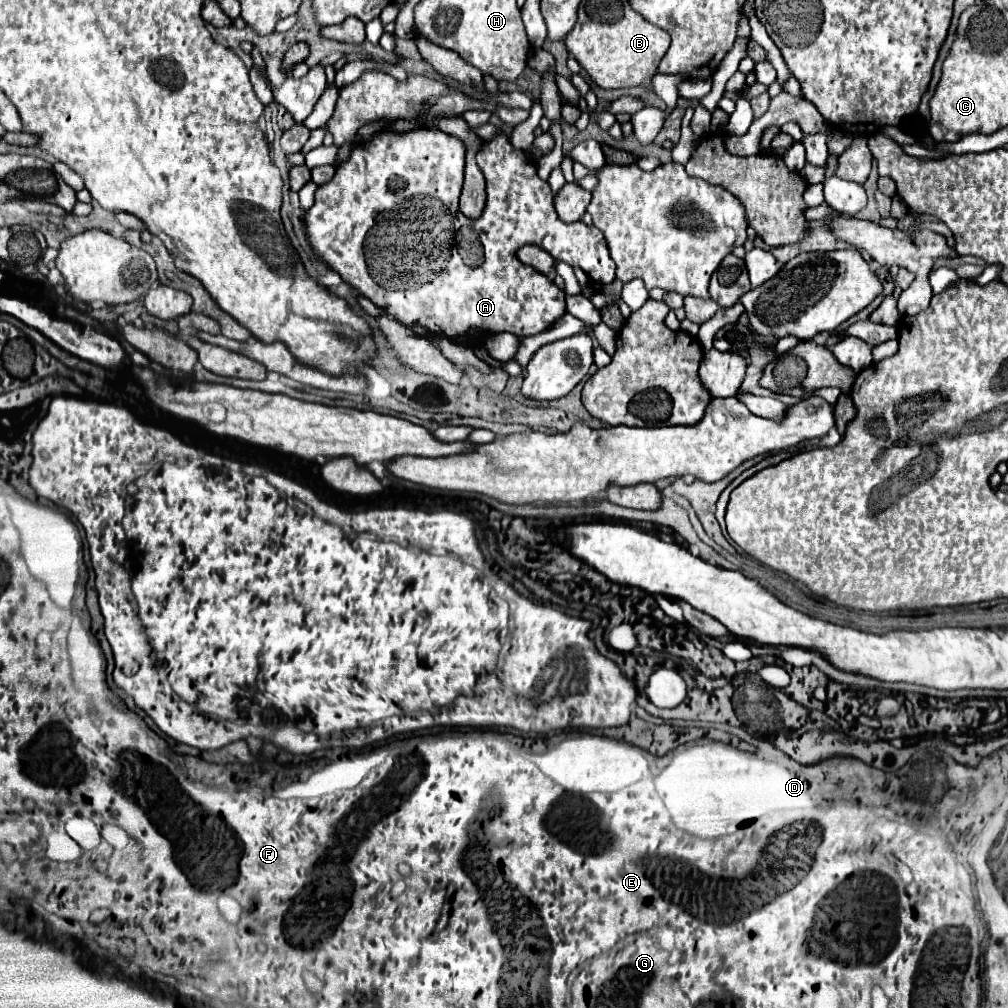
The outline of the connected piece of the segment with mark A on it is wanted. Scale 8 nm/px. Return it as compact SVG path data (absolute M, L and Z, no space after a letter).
M436 128L376 132L368 144L352 148L348 160L336 166L334 178L316 190L314 206L304 212L304 230L314 256L402 324L418 324L426 332L450 340L468 338L474 348L498 332L512 332L520 338L536 336L566 314L564 290L516 258L516 250L522 246L540 246L558 260L582 268L598 284L614 280L616 266L602 232L584 222L562 222L554 210L548 182L536 172L534 158L514 148L504 136L486 141L484 150L476 156L486 178L488 196L482 218L466 218L458 208L464 182L464 154L466 150L456 136Z

